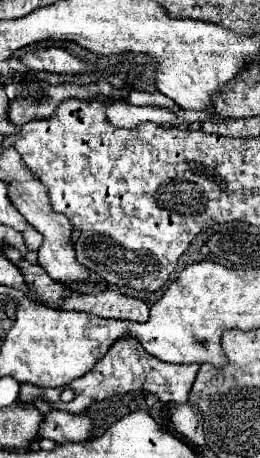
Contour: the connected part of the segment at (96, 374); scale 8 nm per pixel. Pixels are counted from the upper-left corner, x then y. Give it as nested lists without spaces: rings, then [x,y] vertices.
[[[125,337],[121,341],[117,341],[103,359],[99,359],[95,363],[95,367],[69,383],[69,389],[75,393],[75,397],[69,403],[61,401],[61,391],[63,387],[57,389],[37,389],[35,393],[35,385],[31,383],[23,383],[21,391],[19,391],[19,399],[25,403],[35,403],[37,399],[43,399],[45,403],[49,403],[53,409],[65,409],[71,413],[83,413],[93,401],[101,401],[113,395],[123,395],[129,391],[139,391],[145,389],[147,393],[153,393],[159,397],[159,401],[169,403],[169,401],[177,401],[177,403],[185,403],[187,401],[187,393],[195,381],[195,375],[199,371],[199,365],[169,365],[165,361],[159,361],[157,357],[149,355],[137,341],[133,341],[131,337]]]

